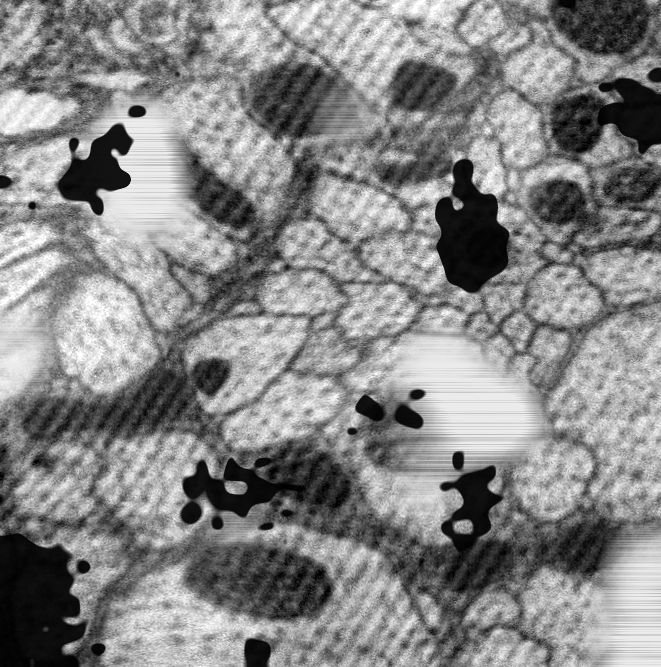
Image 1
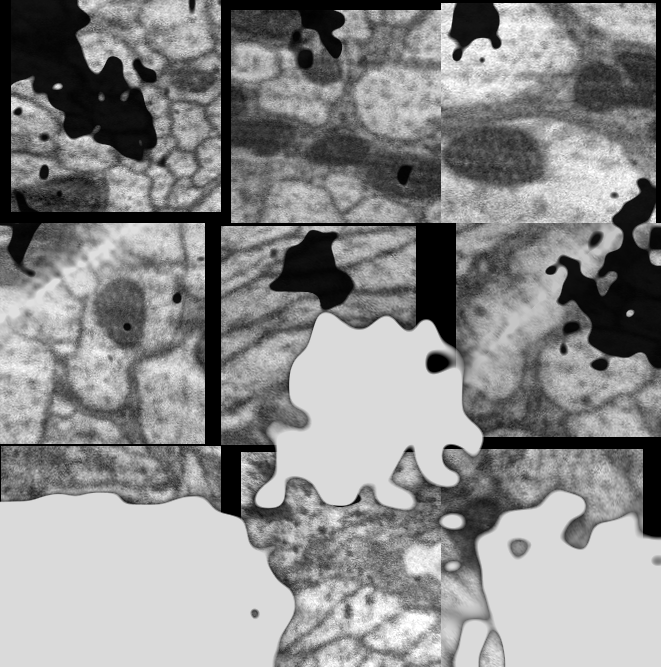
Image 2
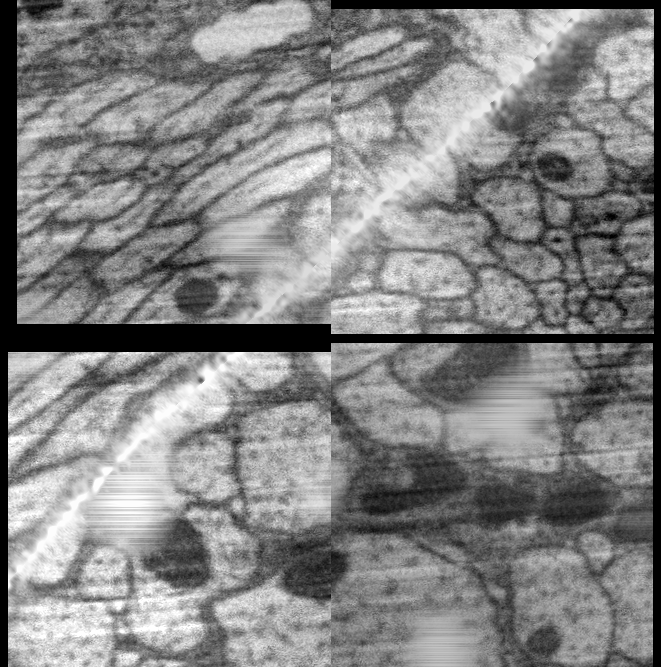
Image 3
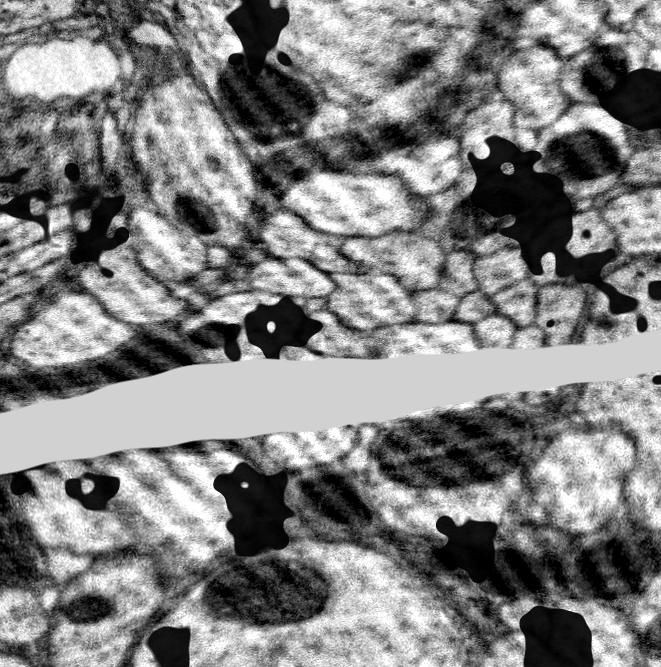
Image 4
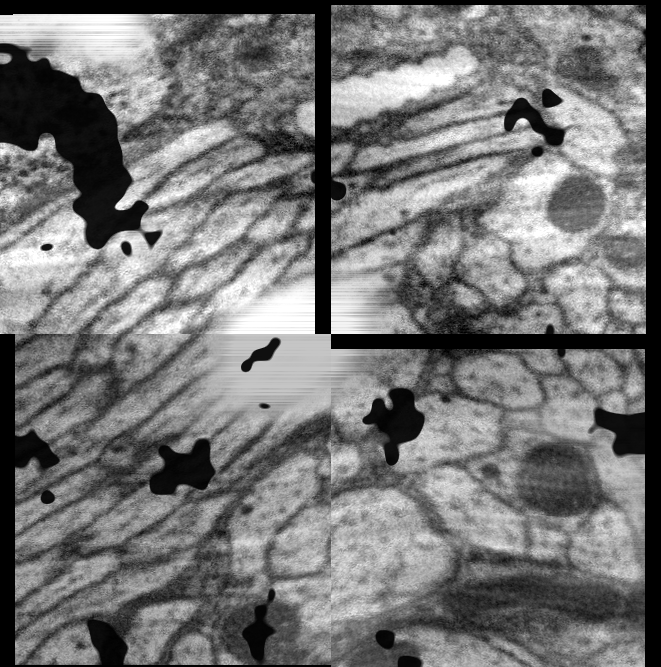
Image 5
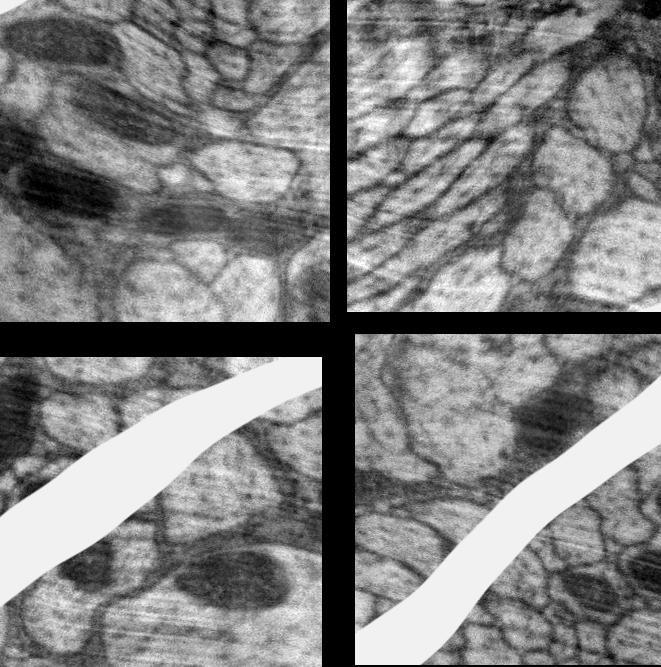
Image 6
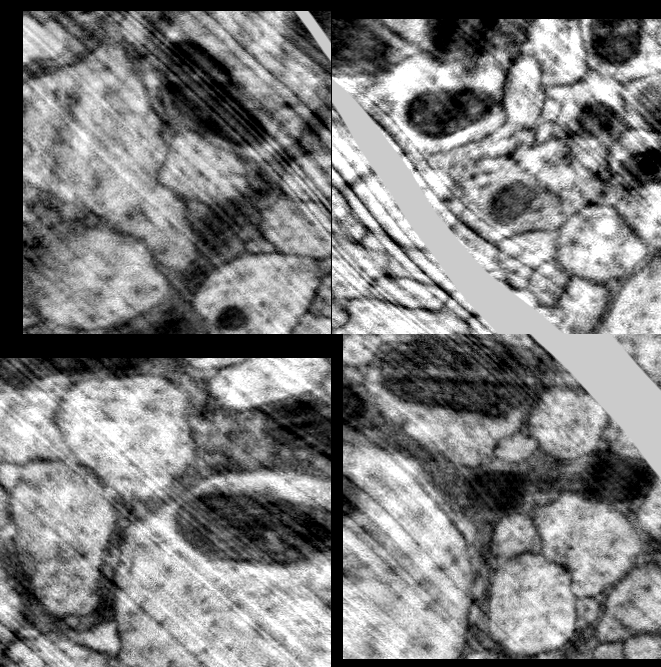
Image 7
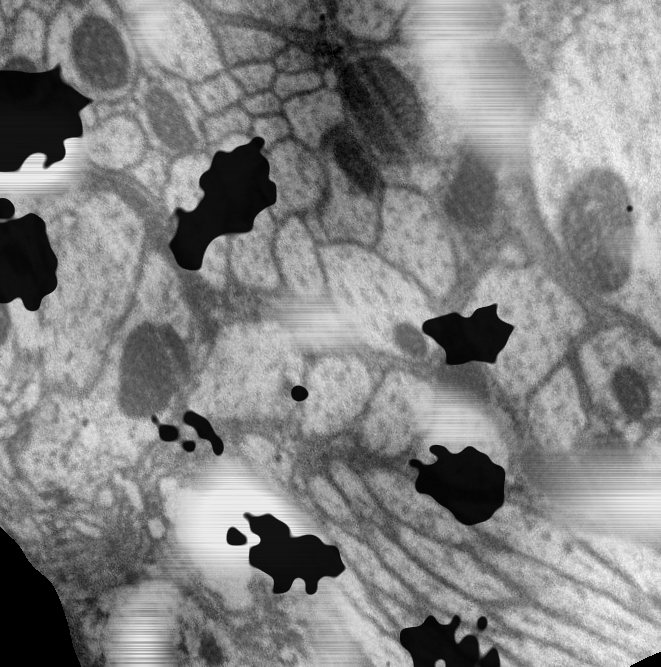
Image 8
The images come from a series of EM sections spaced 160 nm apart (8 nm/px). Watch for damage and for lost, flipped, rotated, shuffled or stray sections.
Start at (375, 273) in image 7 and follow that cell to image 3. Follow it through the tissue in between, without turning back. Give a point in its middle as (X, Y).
(503, 301)

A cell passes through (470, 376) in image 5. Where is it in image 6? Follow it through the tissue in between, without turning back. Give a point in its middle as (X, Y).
(388, 578)

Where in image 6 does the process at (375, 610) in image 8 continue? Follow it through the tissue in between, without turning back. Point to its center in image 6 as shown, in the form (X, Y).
(470, 66)

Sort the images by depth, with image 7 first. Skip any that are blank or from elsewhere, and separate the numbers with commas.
7, 1, 4, 8, 6, 2, 3, 5

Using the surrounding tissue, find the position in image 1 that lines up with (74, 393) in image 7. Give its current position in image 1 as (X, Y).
(96, 442)

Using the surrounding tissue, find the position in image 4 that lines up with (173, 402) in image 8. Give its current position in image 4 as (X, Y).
(228, 116)

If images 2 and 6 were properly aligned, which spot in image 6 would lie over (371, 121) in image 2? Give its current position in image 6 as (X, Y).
(236, 191)

